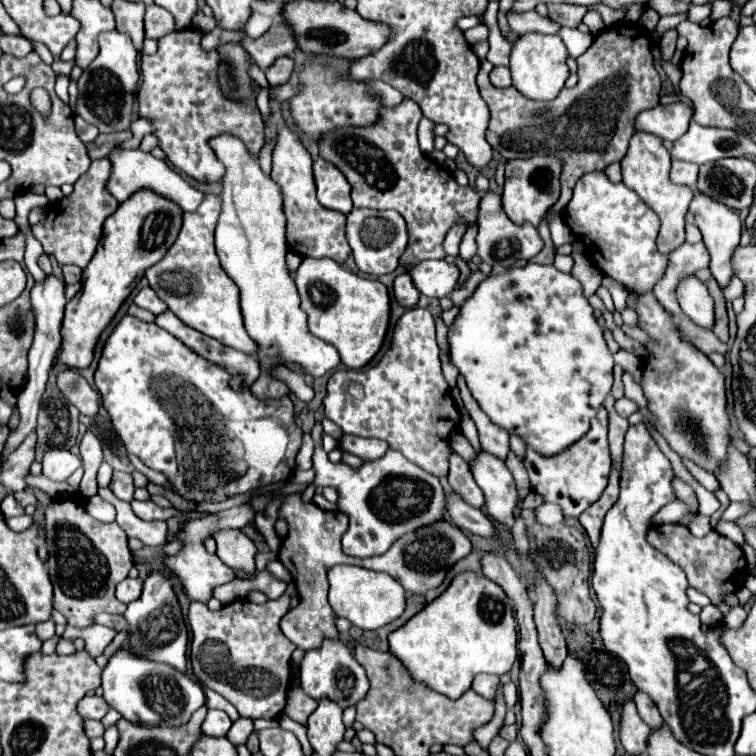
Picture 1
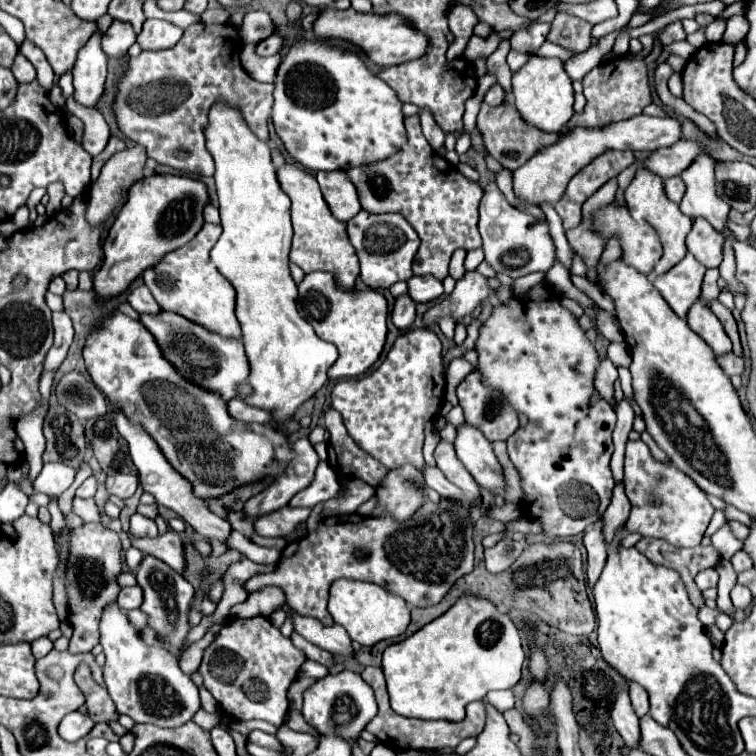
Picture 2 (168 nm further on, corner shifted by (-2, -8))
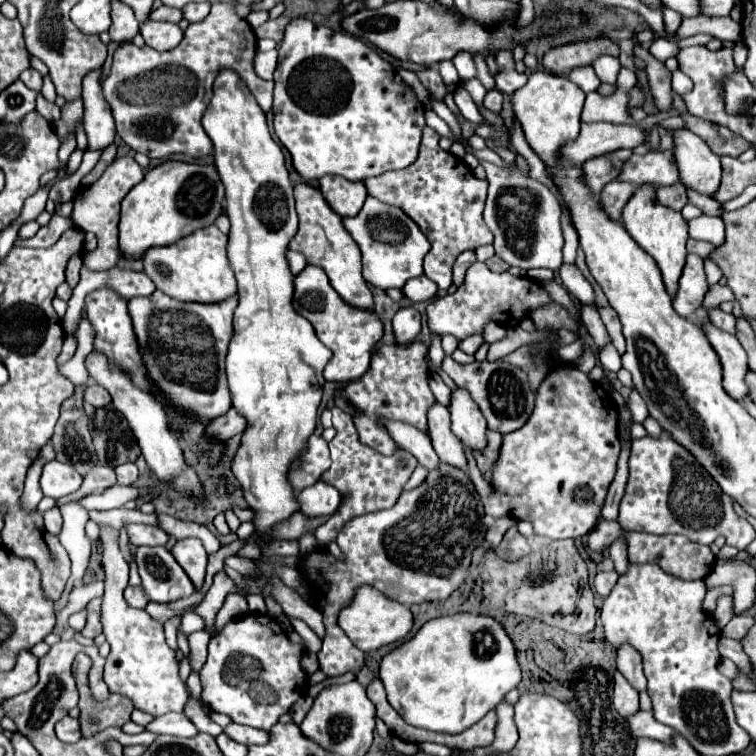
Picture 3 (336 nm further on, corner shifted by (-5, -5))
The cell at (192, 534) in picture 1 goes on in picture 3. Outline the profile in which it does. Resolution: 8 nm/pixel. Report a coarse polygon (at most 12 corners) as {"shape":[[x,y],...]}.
{"shape":[[311,435],[289,473],[301,491],[329,469],[327,441]]}

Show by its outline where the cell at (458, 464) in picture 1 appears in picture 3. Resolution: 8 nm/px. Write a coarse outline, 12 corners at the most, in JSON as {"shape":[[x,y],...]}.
{"shape":[[441,403],[427,411],[427,433],[441,461],[467,469],[463,443]]}

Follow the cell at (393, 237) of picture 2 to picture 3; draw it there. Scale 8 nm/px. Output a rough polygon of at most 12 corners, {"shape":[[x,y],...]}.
{"shape":[[367,197],[343,217],[367,283],[423,275],[429,241],[399,207]]}

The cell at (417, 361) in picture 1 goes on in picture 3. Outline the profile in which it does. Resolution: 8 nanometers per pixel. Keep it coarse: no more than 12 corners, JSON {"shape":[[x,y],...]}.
{"shape":[[419,341],[381,345],[369,371],[345,385],[361,443],[397,445],[373,421],[393,417],[425,431],[435,401]]}

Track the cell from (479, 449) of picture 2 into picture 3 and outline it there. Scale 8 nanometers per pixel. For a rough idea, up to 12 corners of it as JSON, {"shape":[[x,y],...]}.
{"shape":[[451,391],[451,429],[469,449],[485,447],[487,423],[469,391]]}

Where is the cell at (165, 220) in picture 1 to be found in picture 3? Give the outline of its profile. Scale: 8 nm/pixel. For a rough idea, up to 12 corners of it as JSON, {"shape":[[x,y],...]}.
{"shape":[[165,161],[121,203],[125,257],[215,223],[213,165]]}

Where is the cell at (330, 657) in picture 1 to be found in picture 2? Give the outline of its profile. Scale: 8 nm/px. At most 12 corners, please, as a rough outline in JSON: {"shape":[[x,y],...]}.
{"shape":[[352,670],[304,692],[302,714],[320,734],[350,740],[376,716],[372,688]]}

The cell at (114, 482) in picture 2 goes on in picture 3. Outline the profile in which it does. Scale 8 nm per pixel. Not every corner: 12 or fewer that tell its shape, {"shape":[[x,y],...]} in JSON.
{"shape":[[123,463],[115,469],[119,485],[137,481],[135,463]]}

